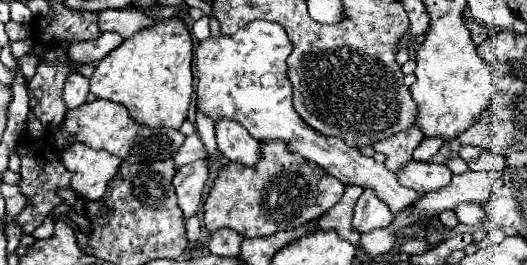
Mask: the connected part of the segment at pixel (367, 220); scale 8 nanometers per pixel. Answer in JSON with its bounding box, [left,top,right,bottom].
[352,189,392,235]

